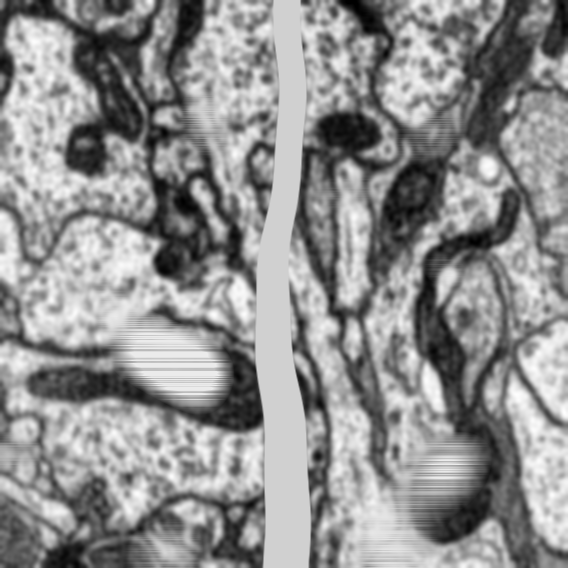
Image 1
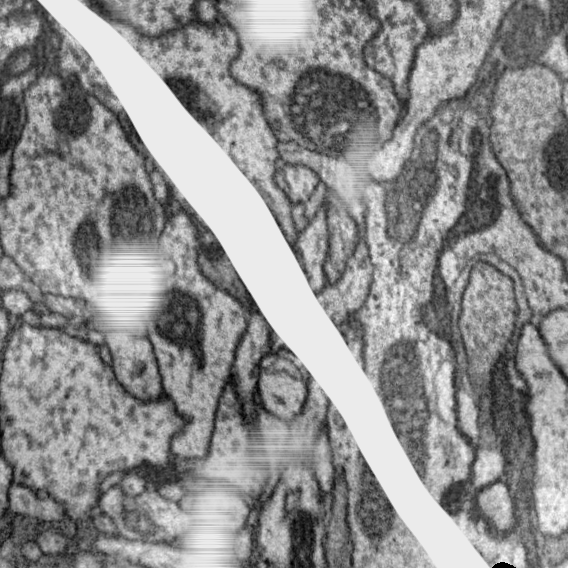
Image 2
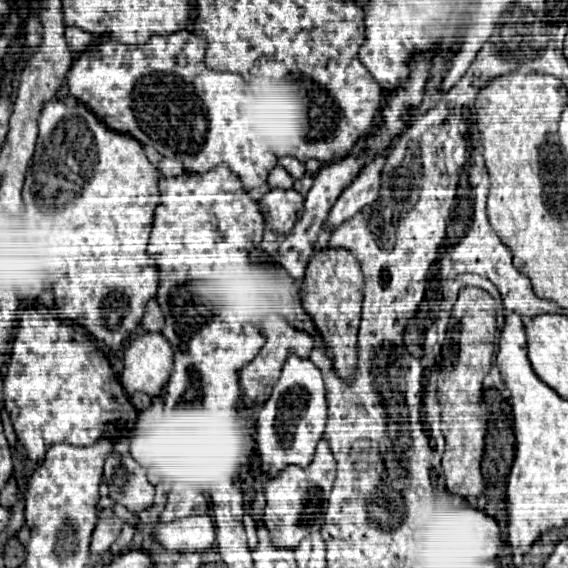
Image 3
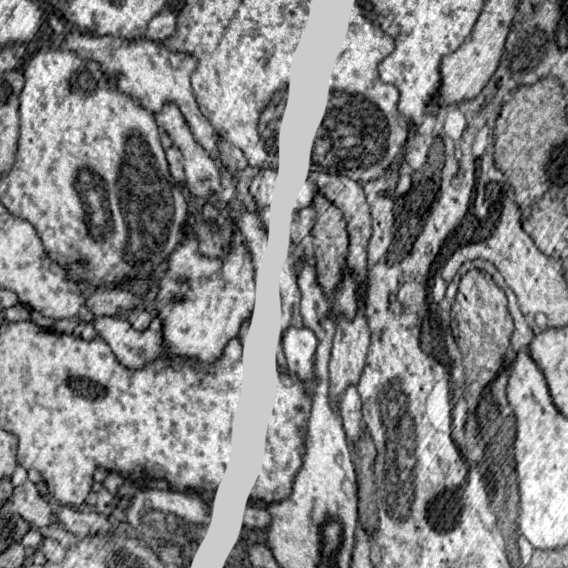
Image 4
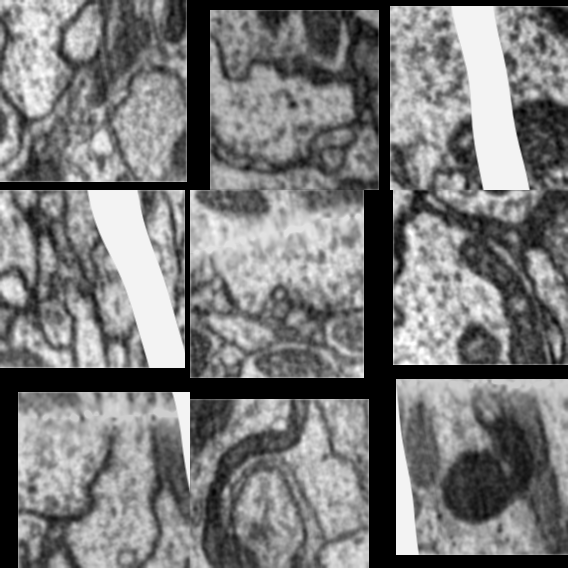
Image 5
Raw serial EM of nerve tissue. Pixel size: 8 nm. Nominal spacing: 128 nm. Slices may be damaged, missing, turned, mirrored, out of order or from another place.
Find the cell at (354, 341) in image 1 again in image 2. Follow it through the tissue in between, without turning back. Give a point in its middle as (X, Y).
(322, 460)

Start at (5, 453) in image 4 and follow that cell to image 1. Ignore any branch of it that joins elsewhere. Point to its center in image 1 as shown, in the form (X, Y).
(23, 431)

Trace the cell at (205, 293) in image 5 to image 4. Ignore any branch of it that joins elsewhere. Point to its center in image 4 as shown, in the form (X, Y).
(35, 509)

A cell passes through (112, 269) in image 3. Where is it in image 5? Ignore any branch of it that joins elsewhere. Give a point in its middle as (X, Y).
(472, 341)

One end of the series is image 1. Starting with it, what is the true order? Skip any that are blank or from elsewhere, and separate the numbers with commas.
1, 5, 4, 2, 3

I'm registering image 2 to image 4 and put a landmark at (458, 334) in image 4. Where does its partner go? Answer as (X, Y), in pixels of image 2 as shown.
(462, 316)

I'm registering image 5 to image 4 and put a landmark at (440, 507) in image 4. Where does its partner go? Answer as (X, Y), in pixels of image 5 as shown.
(470, 489)

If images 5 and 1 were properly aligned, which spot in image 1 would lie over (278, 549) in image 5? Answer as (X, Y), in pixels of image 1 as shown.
(485, 340)

